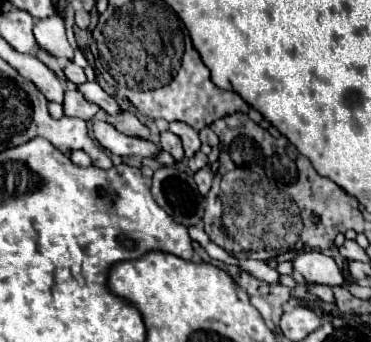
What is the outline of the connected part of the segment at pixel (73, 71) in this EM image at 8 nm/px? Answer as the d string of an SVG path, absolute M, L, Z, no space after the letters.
M67 63L63 71L65 71L65 77L67 77L69 81L73 81L75 85L81 85L81 83L85 83L85 81L87 81L87 77L85 77L83 69L81 69L81 67L77 67L75 63Z

